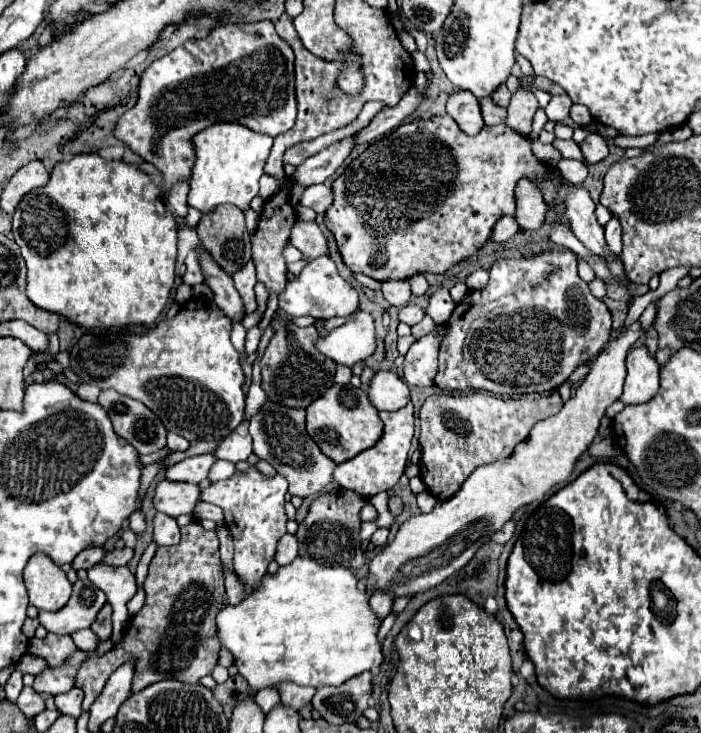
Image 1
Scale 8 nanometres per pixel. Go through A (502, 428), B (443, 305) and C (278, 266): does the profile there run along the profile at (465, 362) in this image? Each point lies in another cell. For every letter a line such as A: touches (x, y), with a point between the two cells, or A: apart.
A: touches (478, 390)
B: touches (451, 314)
C: apart

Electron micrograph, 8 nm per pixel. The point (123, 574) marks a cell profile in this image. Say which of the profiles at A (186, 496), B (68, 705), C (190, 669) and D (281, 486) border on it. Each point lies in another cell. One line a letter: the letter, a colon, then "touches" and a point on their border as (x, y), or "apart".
A: apart
B: apart
C: touches (123, 632)
D: apart

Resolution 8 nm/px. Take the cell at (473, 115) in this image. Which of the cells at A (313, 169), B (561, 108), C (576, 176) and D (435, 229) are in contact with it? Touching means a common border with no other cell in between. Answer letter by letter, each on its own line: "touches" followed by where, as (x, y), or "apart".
A: apart
B: apart
C: apart
D: touches (460, 127)

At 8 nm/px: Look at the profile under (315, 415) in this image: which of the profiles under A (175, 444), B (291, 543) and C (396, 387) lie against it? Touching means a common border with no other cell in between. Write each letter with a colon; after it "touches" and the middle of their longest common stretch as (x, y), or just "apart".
A: apart
B: apart
C: touches (371, 401)

